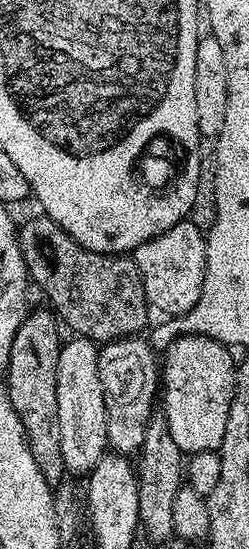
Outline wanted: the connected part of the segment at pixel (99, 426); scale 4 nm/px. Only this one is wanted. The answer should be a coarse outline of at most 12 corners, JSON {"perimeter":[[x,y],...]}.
{"perimeter":[[75,336],[56,367],[62,462],[89,474],[108,451],[99,346]]}

